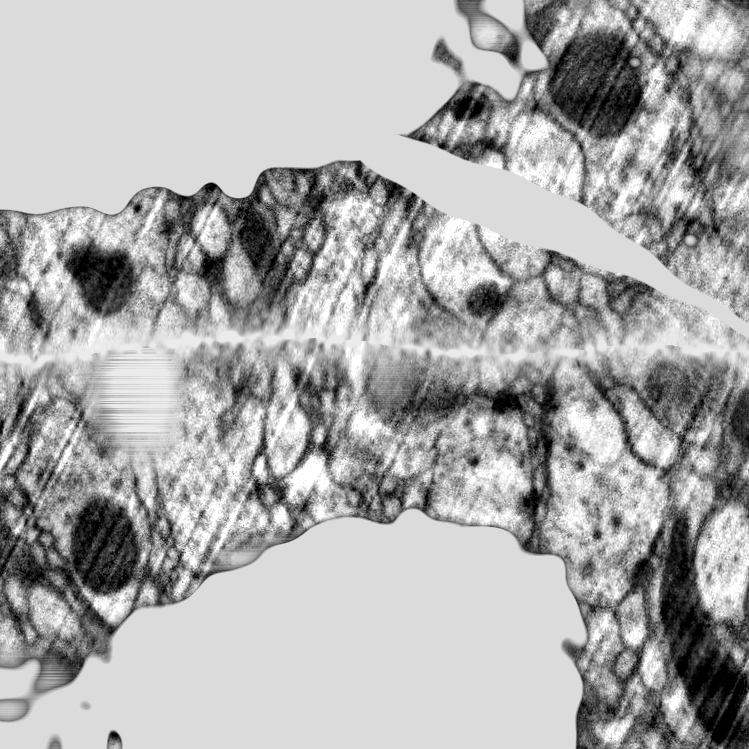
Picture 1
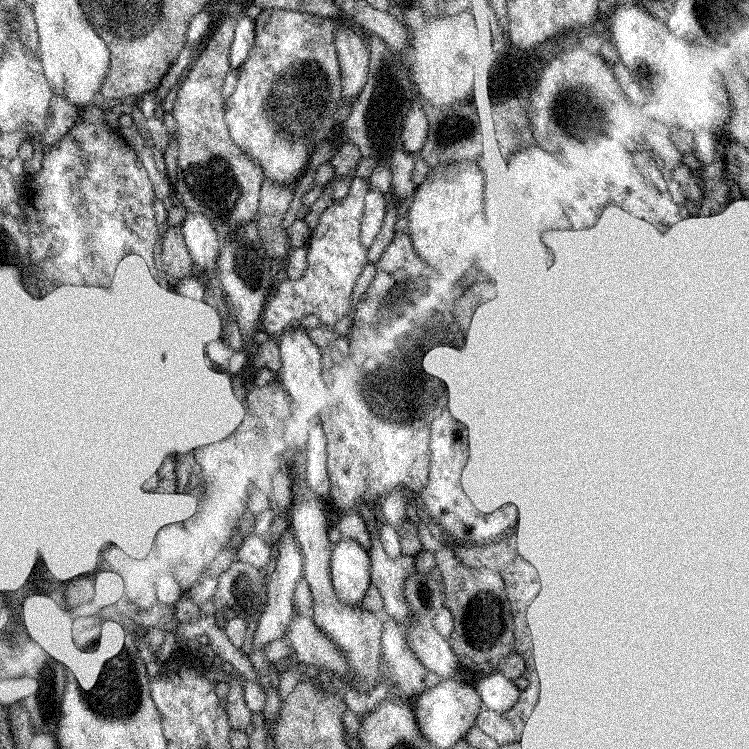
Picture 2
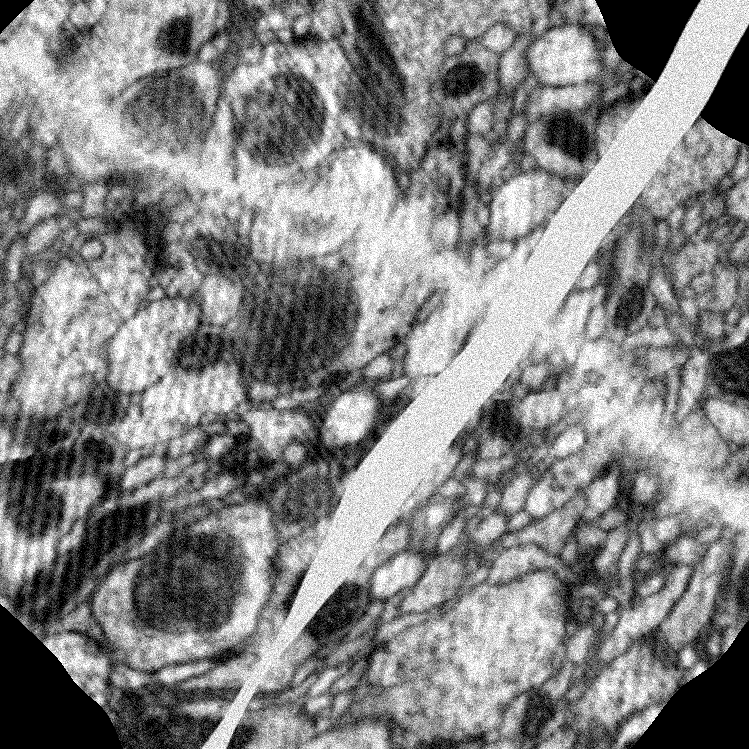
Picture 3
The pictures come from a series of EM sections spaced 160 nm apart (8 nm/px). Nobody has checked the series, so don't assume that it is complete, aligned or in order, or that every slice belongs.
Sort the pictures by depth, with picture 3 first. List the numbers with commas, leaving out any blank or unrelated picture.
3, 2, 1

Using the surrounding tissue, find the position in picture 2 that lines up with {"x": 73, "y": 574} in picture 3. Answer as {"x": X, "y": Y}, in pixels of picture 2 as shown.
{"x": 380, "y": 37}

